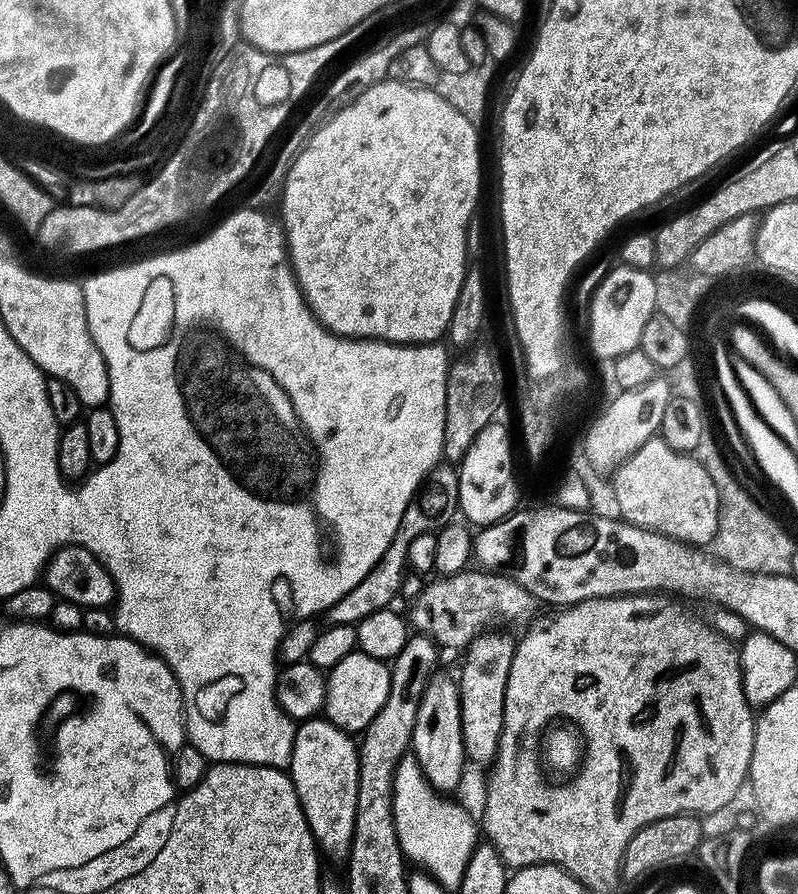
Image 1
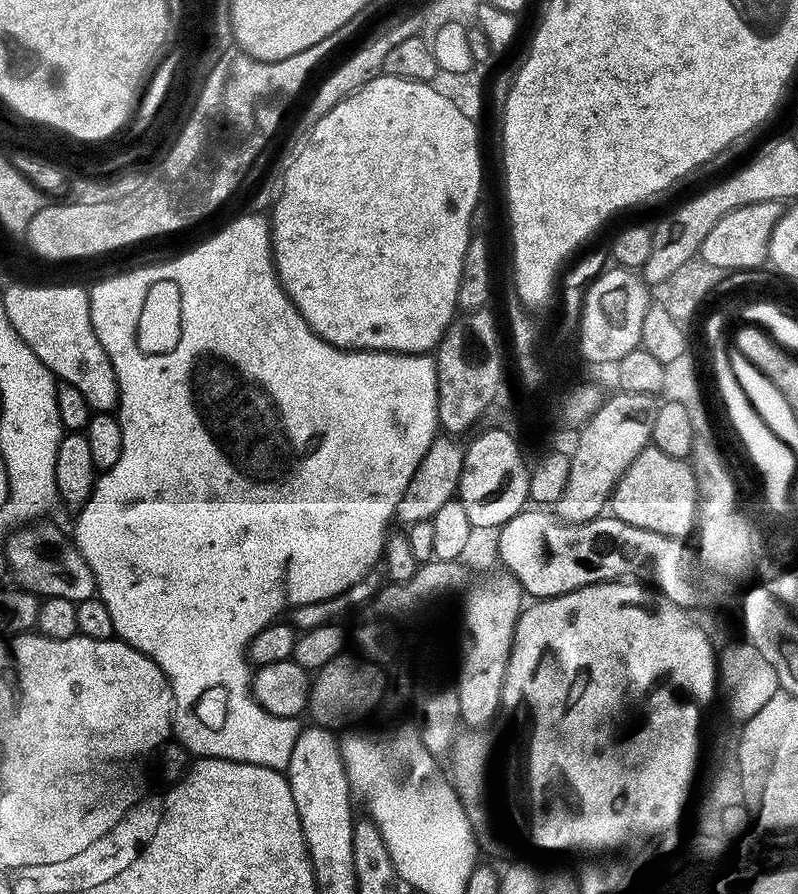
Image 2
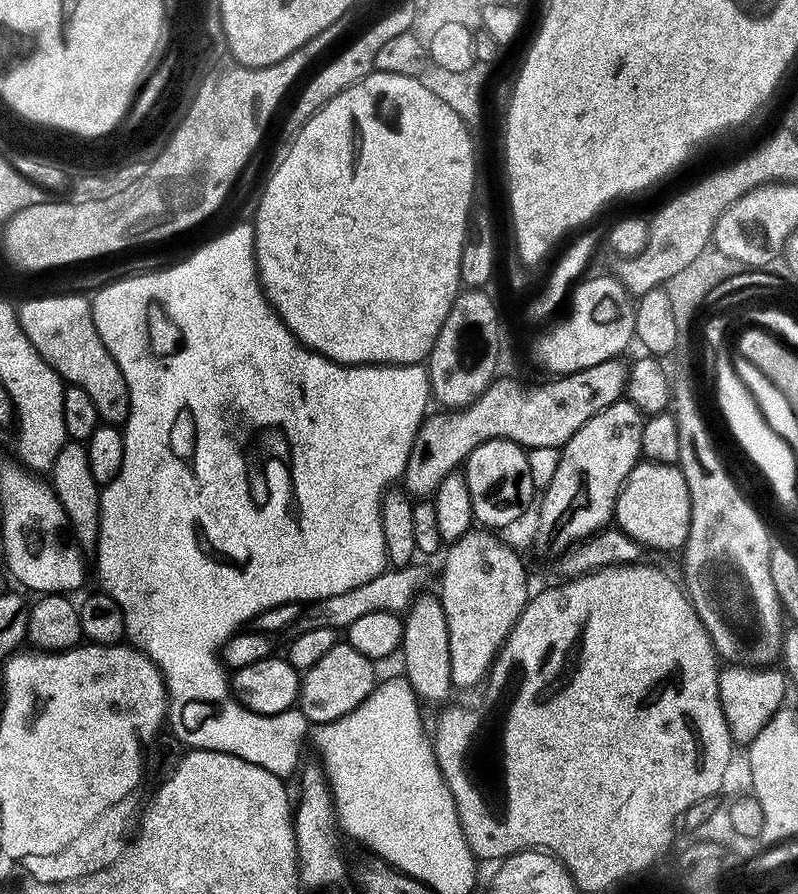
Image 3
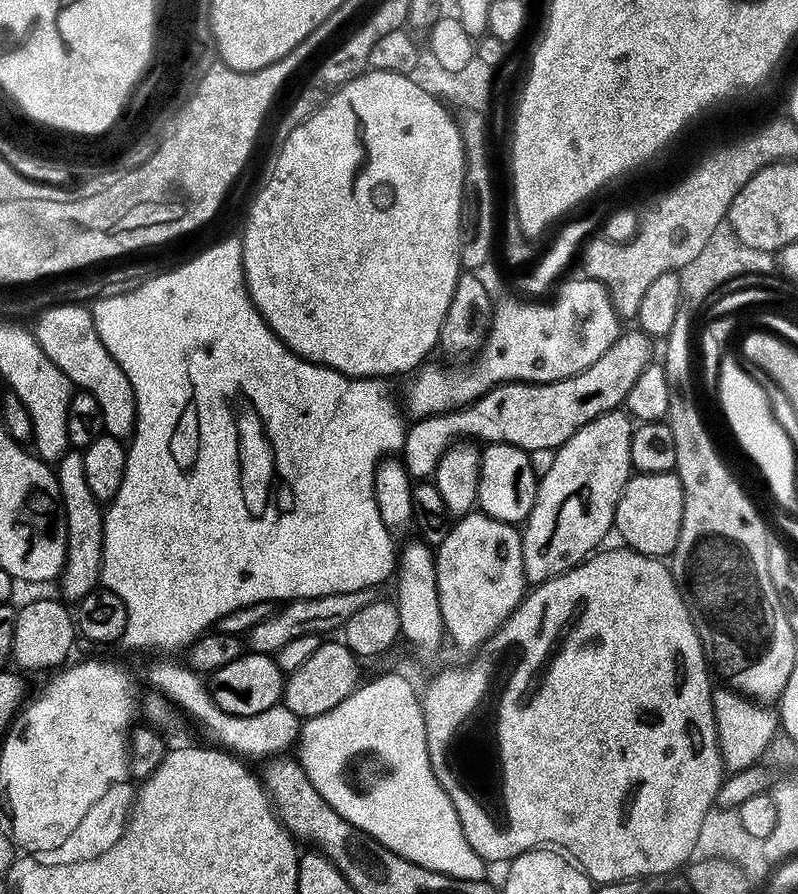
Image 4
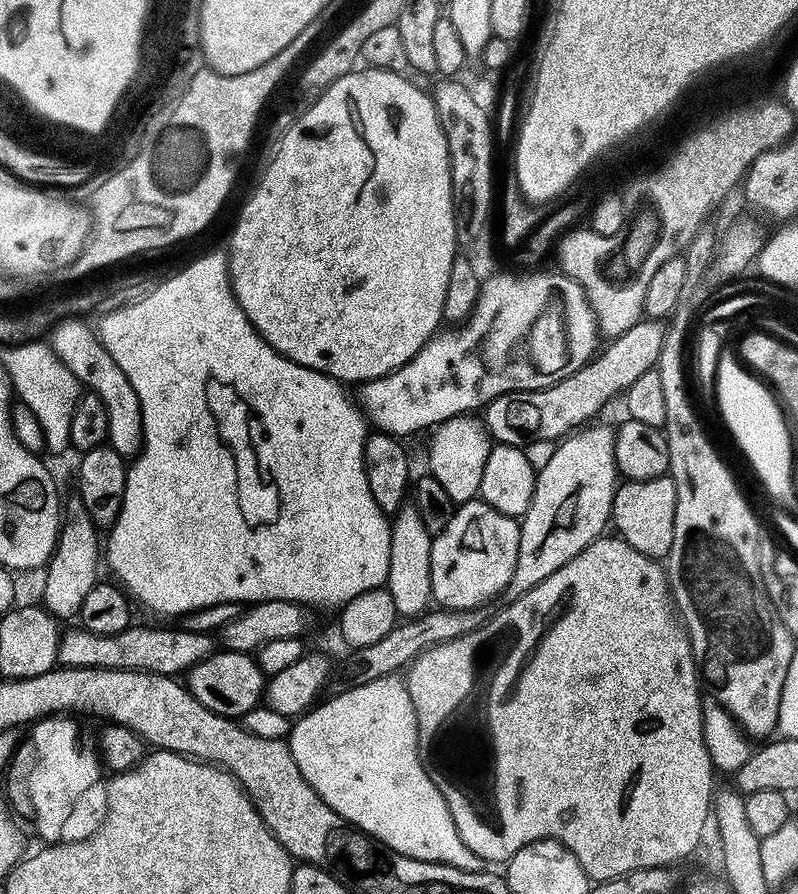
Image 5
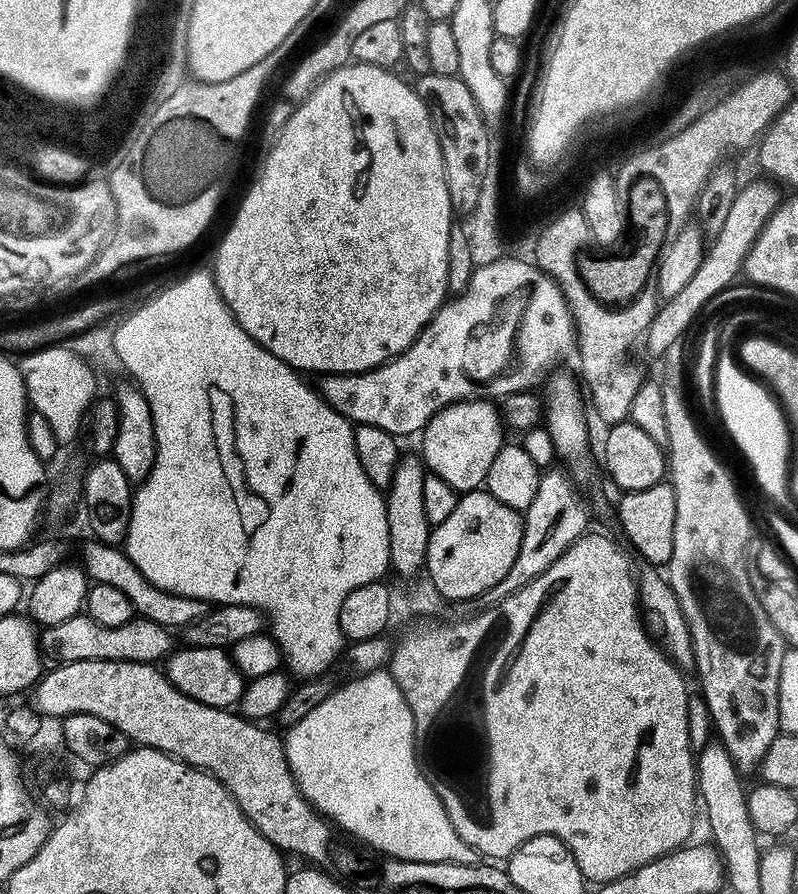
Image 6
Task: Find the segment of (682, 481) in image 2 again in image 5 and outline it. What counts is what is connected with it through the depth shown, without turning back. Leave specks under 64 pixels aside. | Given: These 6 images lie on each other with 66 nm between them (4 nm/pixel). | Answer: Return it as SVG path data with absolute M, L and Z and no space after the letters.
M671 475L649 480L624 480L614 494L611 527L620 539L634 546L634 550L653 558L667 557L674 542L674 510L677 502L678 490Z

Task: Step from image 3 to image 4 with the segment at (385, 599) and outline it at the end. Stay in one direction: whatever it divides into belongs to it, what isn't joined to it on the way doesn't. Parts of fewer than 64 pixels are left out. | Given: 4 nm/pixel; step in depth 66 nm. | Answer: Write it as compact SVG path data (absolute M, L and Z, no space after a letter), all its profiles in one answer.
M363 588L353 592L343 592L342 594L326 594L325 596L315 596L305 600L289 600L272 616L267 616L258 626L254 626L246 633L246 648L249 652L261 652L264 655L272 656L286 642L293 638L302 638L302 634L314 634L323 637L325 634L332 634L335 630L343 629L346 622L350 622L350 617L362 610L369 602L377 599L376 588Z

